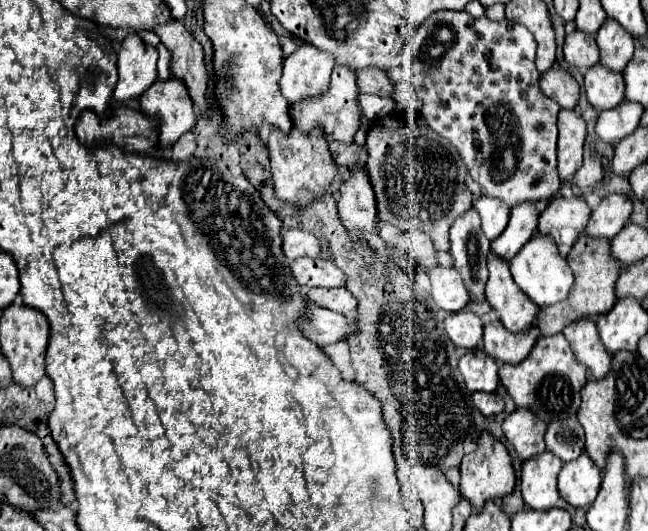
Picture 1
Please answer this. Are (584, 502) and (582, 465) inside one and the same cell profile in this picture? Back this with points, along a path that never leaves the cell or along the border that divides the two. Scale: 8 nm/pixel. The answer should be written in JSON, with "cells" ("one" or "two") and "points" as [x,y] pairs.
{"cells":"one","points":[[581,497]]}

